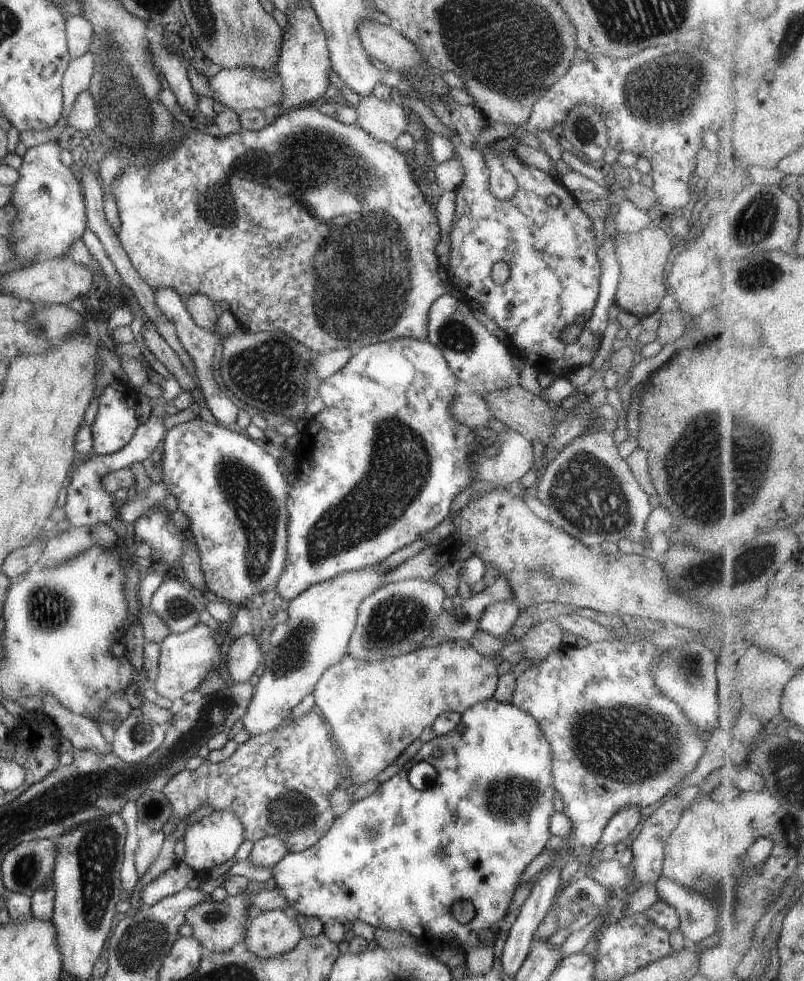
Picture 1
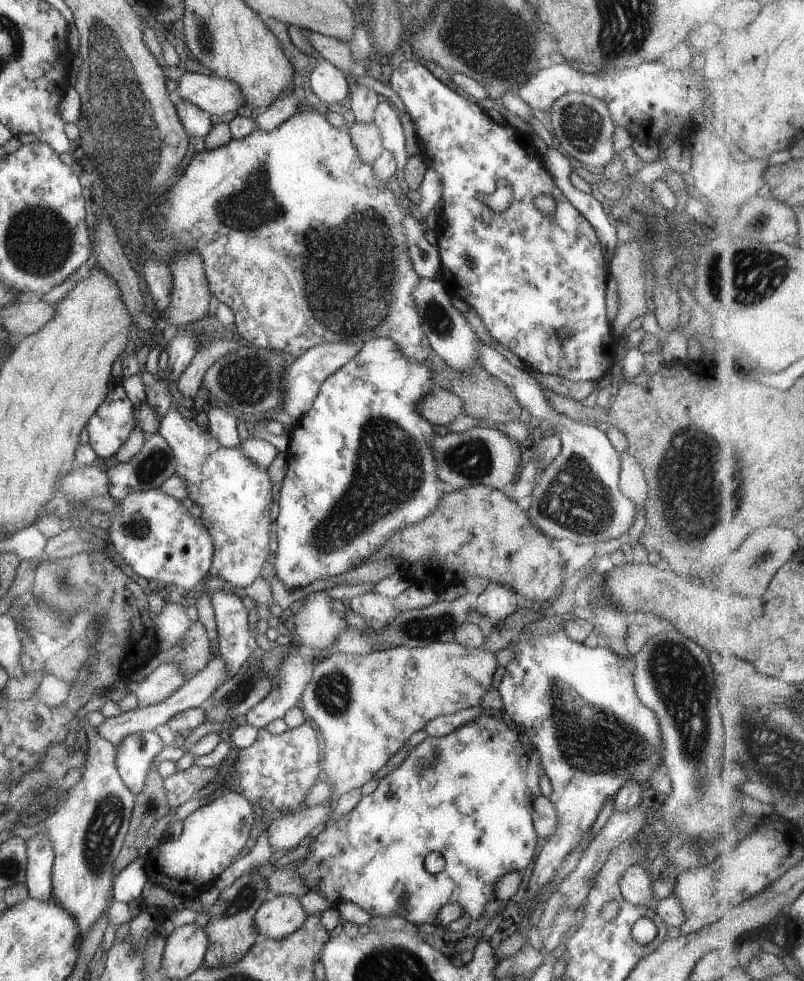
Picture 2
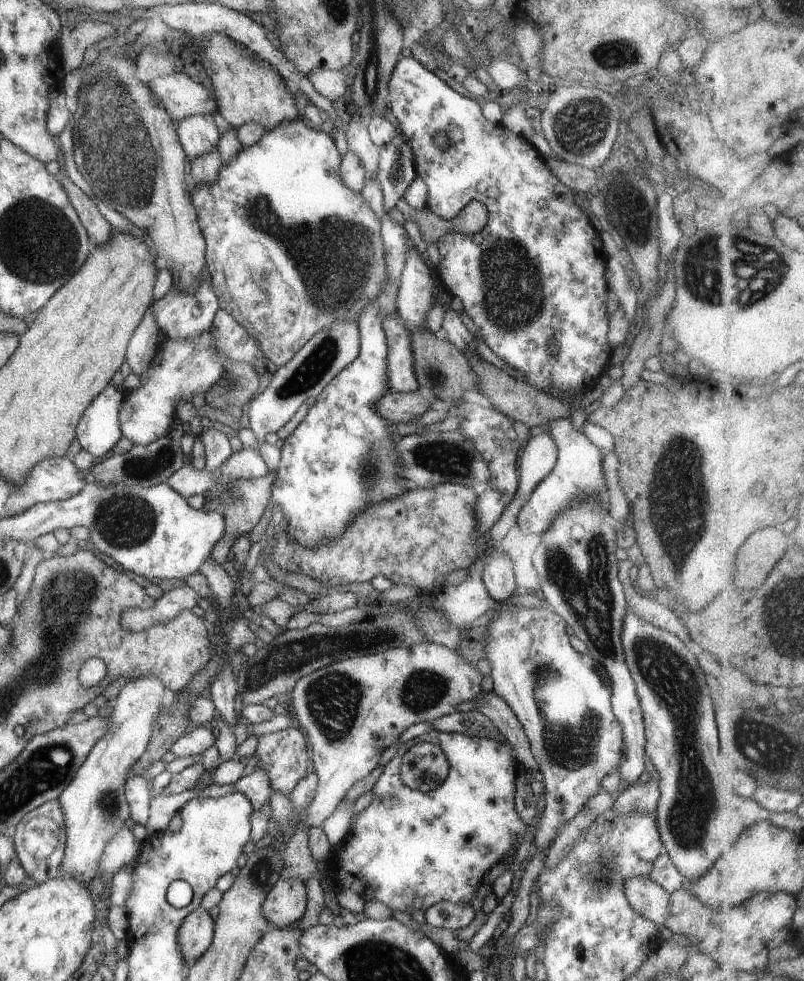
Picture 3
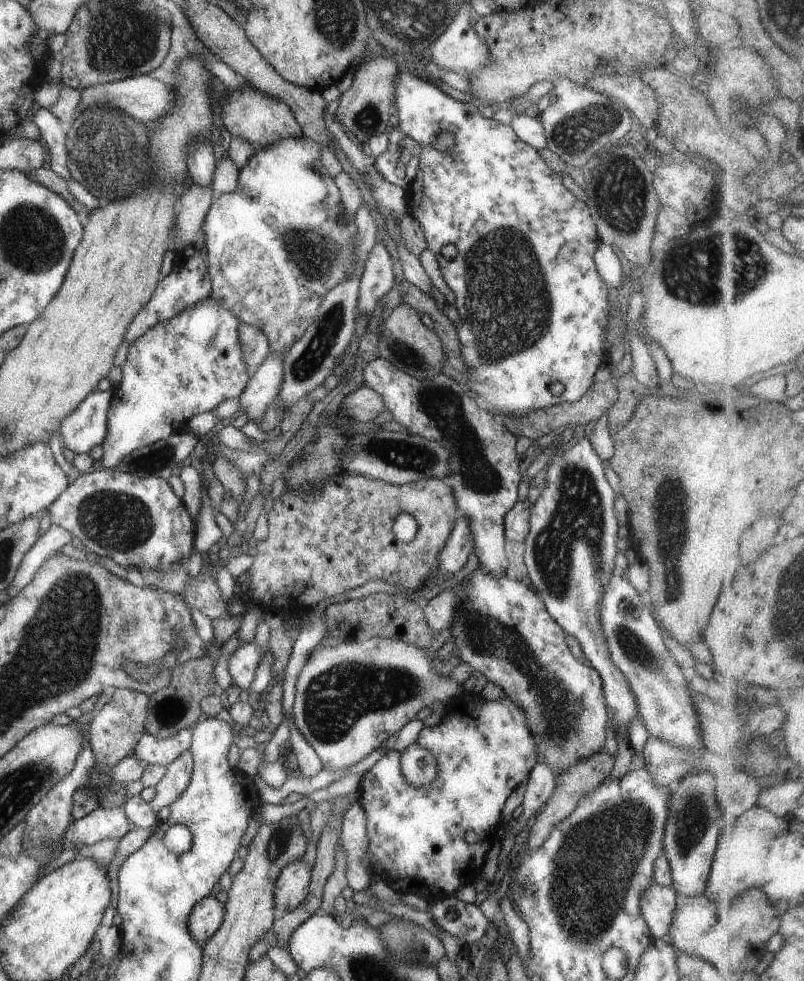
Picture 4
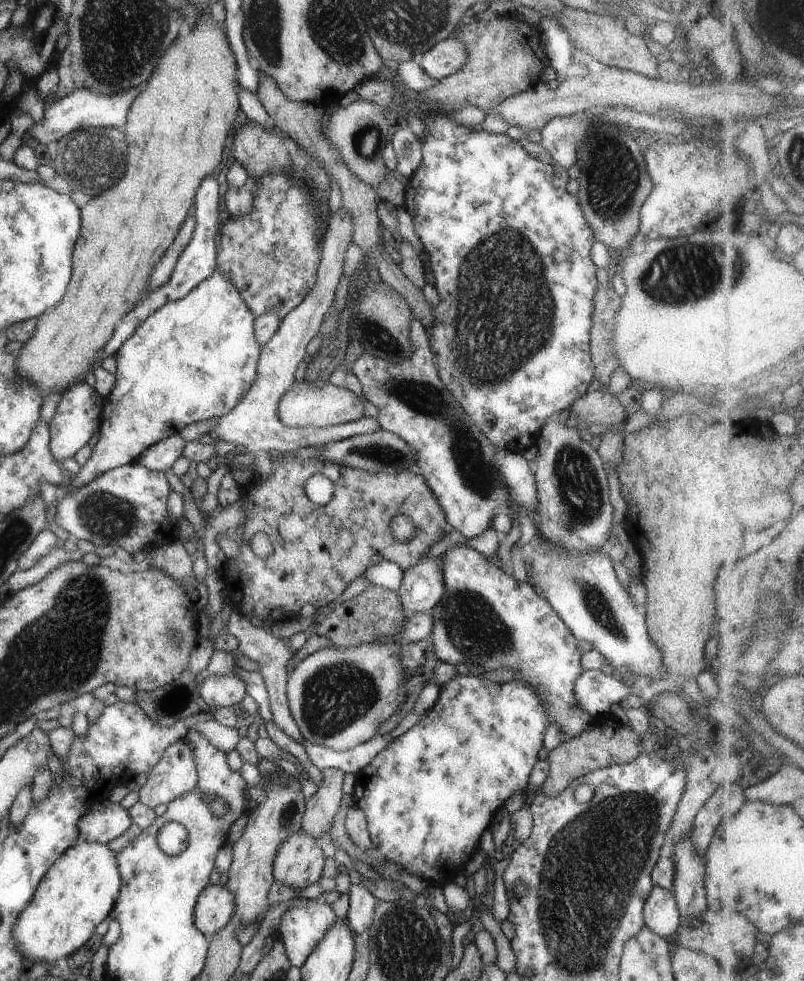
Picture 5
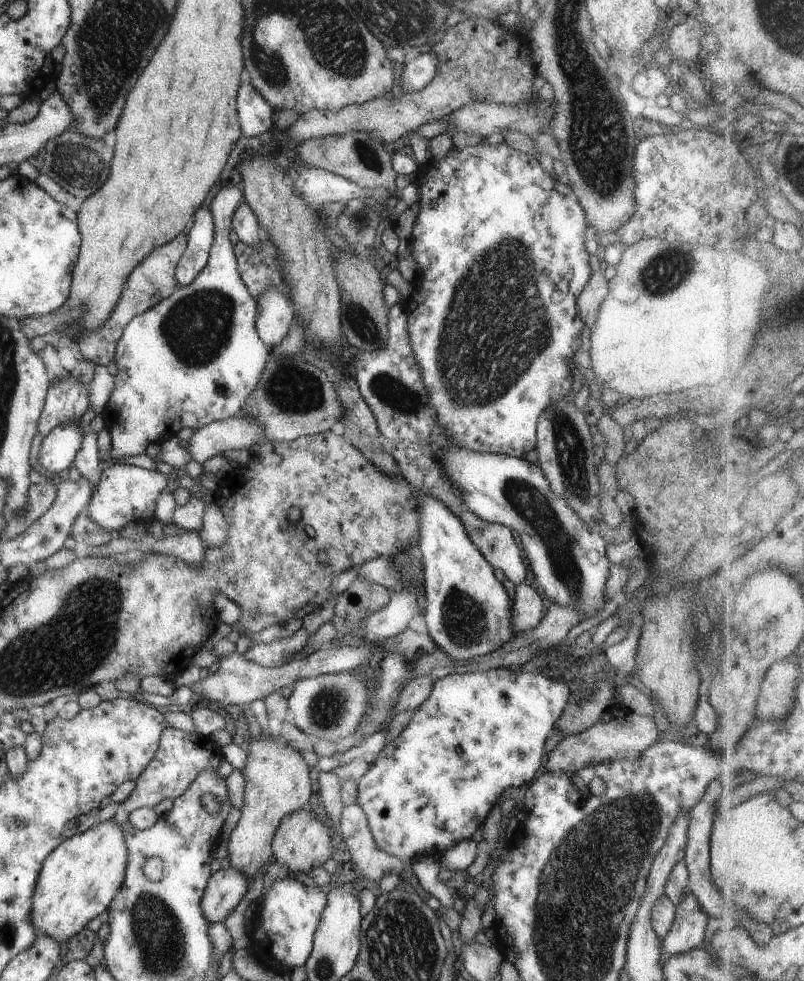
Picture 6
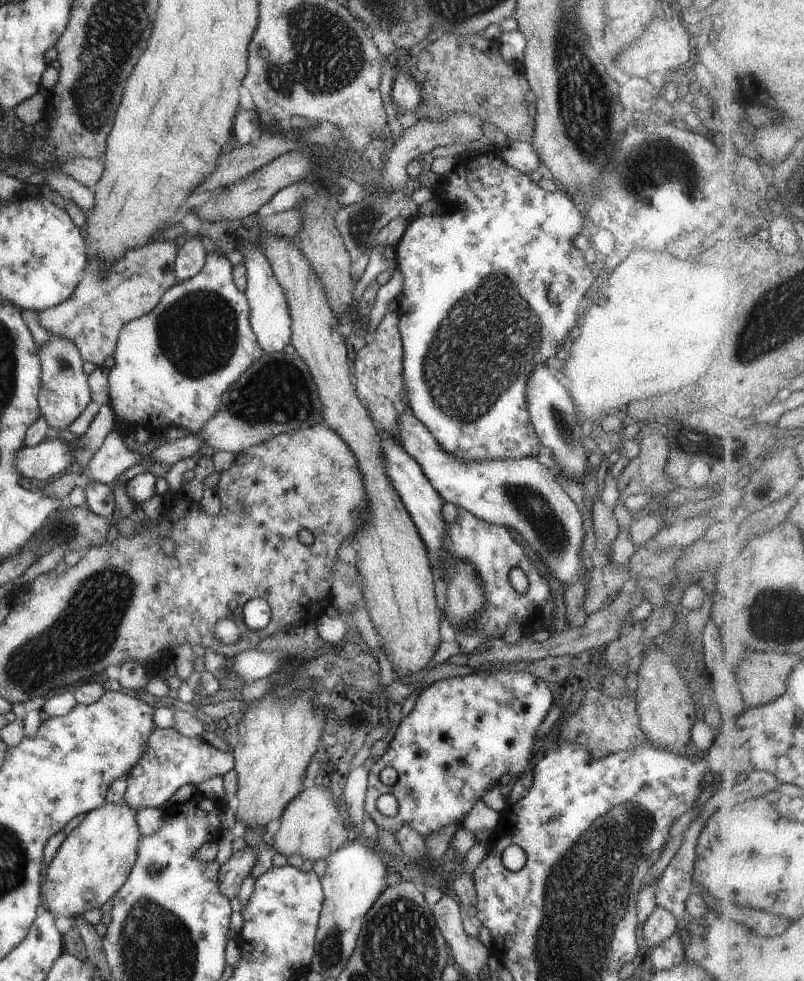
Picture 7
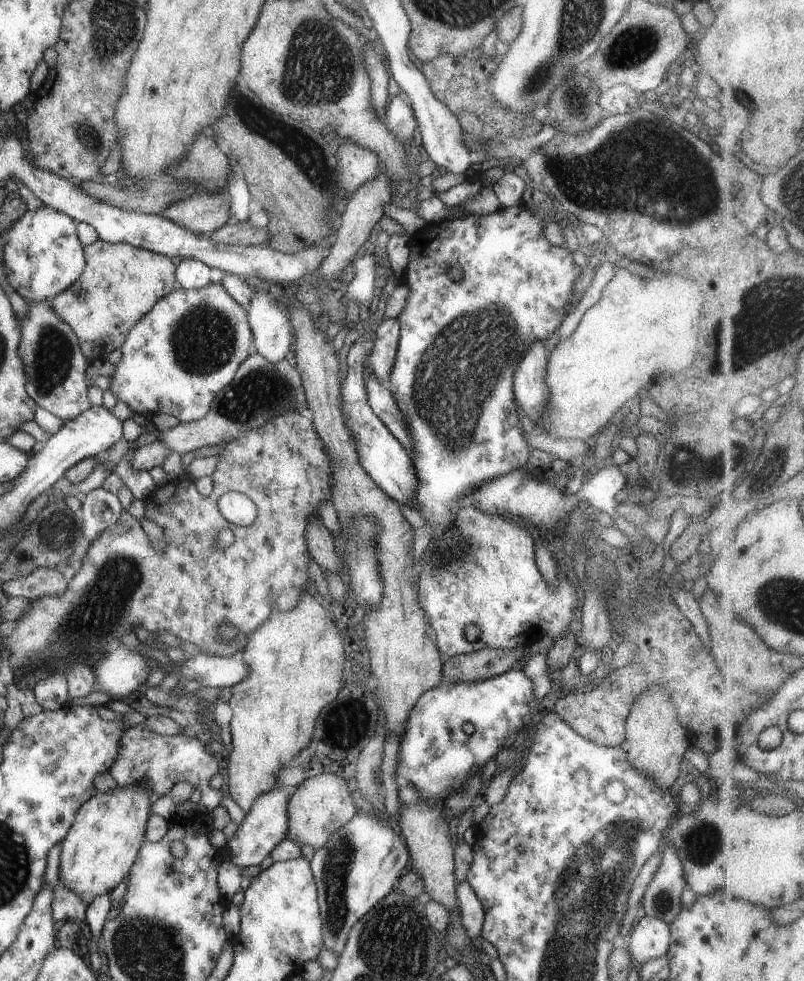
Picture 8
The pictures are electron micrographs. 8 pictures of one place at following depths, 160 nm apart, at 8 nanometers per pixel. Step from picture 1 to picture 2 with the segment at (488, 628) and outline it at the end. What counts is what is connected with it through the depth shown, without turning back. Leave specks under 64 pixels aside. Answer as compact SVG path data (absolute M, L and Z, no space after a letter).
M488 582L477 596L477 607L474 609L479 616L483 616L483 626L496 626L518 608L519 595L509 586Z

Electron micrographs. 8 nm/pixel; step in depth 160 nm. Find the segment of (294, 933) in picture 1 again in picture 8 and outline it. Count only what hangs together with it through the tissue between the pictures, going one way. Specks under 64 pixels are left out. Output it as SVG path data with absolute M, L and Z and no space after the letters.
M321 773L306 778L296 786L288 799L286 813L288 831L286 837L297 844L307 844L311 848L321 848L332 832L343 826L357 812L361 800L354 797L346 785L346 778L334 774Z

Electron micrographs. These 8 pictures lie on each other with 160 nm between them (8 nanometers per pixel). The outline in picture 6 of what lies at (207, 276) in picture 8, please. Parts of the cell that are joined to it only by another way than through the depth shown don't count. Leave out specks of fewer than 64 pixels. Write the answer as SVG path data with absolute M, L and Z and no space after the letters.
M199 205L192 216L185 250L174 268L174 277L181 286L188 285L201 272L213 240L214 224L209 208Z

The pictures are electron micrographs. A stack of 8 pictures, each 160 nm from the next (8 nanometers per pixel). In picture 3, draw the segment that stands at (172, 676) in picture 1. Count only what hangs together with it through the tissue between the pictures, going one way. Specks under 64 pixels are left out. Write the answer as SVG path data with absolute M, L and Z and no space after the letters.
M143 677L138 682L127 682L111 702L113 711L107 717L106 733L91 747L73 778L64 785L58 796L66 836L59 876L71 877L88 885L98 872L98 860L108 840L118 830L131 824L124 782L133 764L146 749L154 715L158 713L167 693L158 678Z

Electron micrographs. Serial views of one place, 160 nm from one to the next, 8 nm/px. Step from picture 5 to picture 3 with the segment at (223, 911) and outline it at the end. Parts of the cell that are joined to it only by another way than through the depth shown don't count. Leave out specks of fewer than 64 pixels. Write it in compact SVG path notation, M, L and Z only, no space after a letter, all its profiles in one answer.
M201 907L182 918L177 929L177 948L189 964L193 964L210 945L214 920Z

